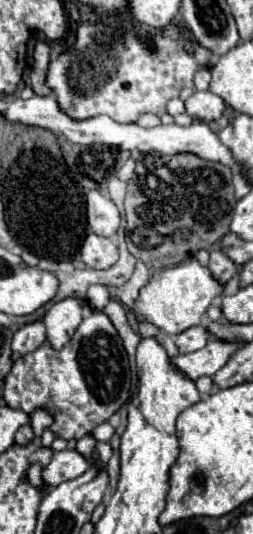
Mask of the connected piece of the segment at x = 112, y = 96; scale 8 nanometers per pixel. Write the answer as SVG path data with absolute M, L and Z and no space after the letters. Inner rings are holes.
M102 20L82 22L78 24L72 48L50 60L46 84L56 94L60 110L72 120L106 114L120 124L132 124L146 112L166 114L166 104L182 88L194 86L194 74L208 68L212 56L208 48L194 42L192 32L184 26L168 24L160 34L140 36L132 28L116 30ZM188 42L194 44L194 52L186 50Z

